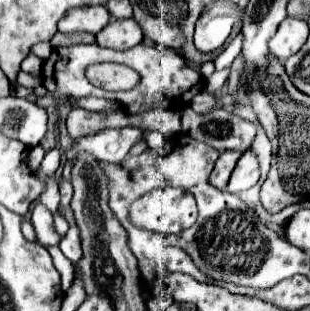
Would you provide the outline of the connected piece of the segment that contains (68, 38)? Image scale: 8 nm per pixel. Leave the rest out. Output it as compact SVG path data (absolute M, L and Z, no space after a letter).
M57 32L51 38L51 46L53 48L71 46L71 44L93 44L93 42L95 42L93 34L61 34L61 32Z

